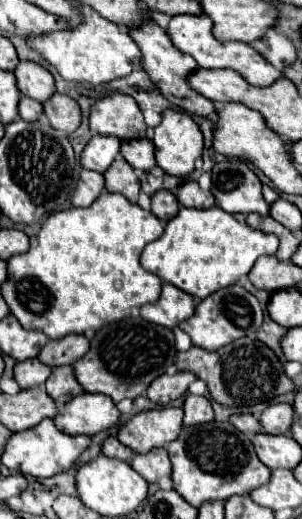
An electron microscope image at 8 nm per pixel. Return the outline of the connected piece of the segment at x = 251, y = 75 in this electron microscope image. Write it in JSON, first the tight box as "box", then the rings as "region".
{"box":[169,16,283,88],"region":[[[173,16],[171,22],[169,22],[169,38],[171,42],[183,52],[183,54],[189,54],[195,58],[195,62],[199,64],[199,68],[231,68],[231,70],[237,70],[249,84],[253,86],[259,86],[259,88],[265,88],[265,86],[271,86],[273,82],[277,82],[283,72],[273,68],[253,46],[249,44],[241,44],[241,42],[225,42],[221,44],[215,36],[213,36],[213,22],[209,20],[209,16]]]}

